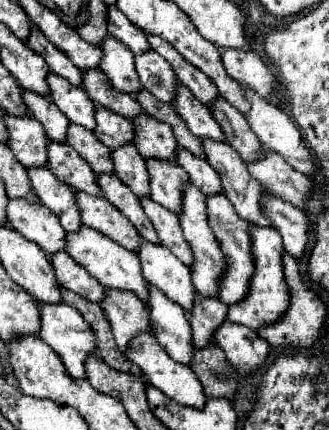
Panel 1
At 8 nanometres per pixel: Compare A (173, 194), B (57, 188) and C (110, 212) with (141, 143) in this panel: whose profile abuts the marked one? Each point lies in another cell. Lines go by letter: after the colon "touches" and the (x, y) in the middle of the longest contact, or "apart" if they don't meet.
A: touches (160, 159)
B: apart
C: apart

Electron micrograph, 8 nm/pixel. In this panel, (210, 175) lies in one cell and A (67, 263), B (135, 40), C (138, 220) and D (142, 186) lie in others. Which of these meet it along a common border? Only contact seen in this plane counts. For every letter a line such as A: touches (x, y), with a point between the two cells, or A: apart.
A: apart
B: apart
C: apart
D: apart

